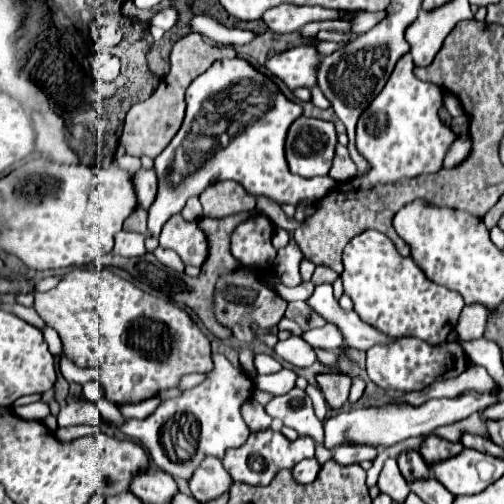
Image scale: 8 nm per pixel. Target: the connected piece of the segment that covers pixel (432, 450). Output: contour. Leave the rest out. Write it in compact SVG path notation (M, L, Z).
M428 437L428 439L422 443L420 455L424 457L424 461L426 461L428 465L432 465L432 461L444 461L444 459L448 459L448 457L456 457L456 453L460 453L460 449L464 449L464 445L460 445L460 443L450 443L450 441L438 439L438 437Z

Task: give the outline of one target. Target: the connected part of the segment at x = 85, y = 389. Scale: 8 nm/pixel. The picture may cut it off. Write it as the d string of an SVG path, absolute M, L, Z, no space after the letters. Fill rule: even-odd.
M90 381L82 385L81 398L96 404L97 396L103 396L104 390L97 381Z

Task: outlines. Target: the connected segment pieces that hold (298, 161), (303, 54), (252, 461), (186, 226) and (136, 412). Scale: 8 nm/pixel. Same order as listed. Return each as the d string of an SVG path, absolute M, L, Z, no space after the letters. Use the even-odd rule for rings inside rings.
M300 117L292 123L286 139L290 171L300 177L328 175L336 153L338 133L334 123Z
M294 47L266 61L272 75L280 77L292 91L298 87L316 87L316 69L322 55L312 47Z
M262 429L262 431L250 433L248 441L242 447L228 449L228 453L224 457L224 467L232 475L234 481L242 481L242 483L248 483L248 485L262 485L264 487L264 485L272 483L272 479L276 477L278 471L292 469L298 461L314 457L314 455L316 455L316 443L312 441L312 437L298 437L296 441L290 441L280 431Z
M174 215L162 229L160 247L172 249L180 255L184 265L200 267L208 255L206 235L198 229L196 221L186 221L182 215Z
M154 397L154 399L148 399L144 403L136 403L134 407L132 405L126 405L122 409L122 415L128 417L128 419L146 419L146 417L150 417L160 407L160 403L162 403L162 399Z

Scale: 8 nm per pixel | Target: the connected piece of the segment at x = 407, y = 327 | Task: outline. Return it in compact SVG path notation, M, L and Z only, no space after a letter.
M364 231L346 245L340 279L344 283L344 293L352 299L354 311L364 323L390 337L412 335L428 345L440 345L448 339L466 305L456 291L428 281L412 257L402 257L390 239L376 231Z

